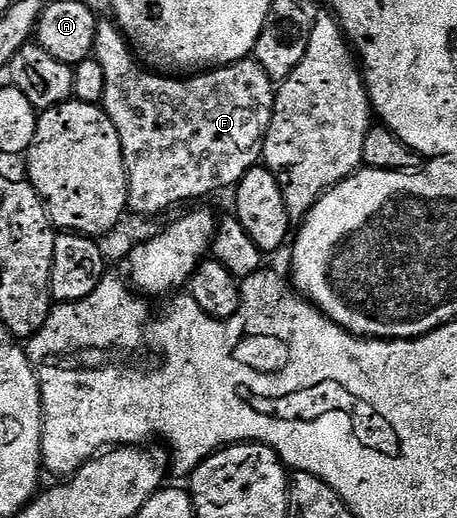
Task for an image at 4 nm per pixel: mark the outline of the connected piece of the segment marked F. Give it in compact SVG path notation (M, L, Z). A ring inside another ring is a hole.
M110 19L98 22L92 57L104 70L104 95L100 104L120 135L126 182L130 188L128 209L131 214L158 217L185 201L198 201L217 189L237 186L246 172L262 161L262 144L272 123L276 85L258 61L236 61L185 79L155 73L143 66L122 30ZM146 177L174 177L174 182L171 185L153 185L146 181Z

